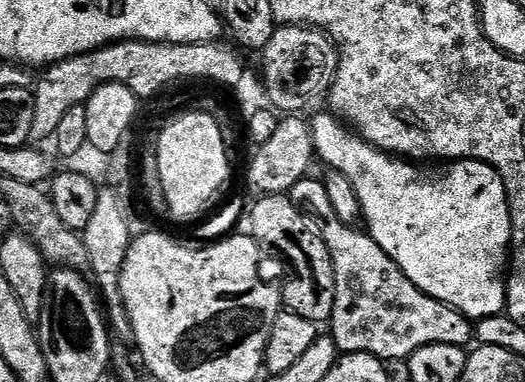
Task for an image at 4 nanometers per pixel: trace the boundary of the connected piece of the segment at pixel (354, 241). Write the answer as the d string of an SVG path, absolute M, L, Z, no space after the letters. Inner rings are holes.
M310 175L304 181L295 183L291 196L298 207L323 222L323 236L329 245L329 252L333 254L344 280L345 277L349 280L349 302L346 303L342 313L334 312L331 317L332 325L334 324L331 336L337 342L338 350L342 354L370 353L387 362L409 359L412 353L417 353L428 345L463 345L459 347L465 347L469 340L472 342L475 337L474 322L447 303L424 293L407 277L396 262L385 254L383 247L379 247L379 243L375 243L375 239L368 232L360 233L359 230L344 225L337 218L337 209L329 198L328 187L323 182L316 181L315 177Z

